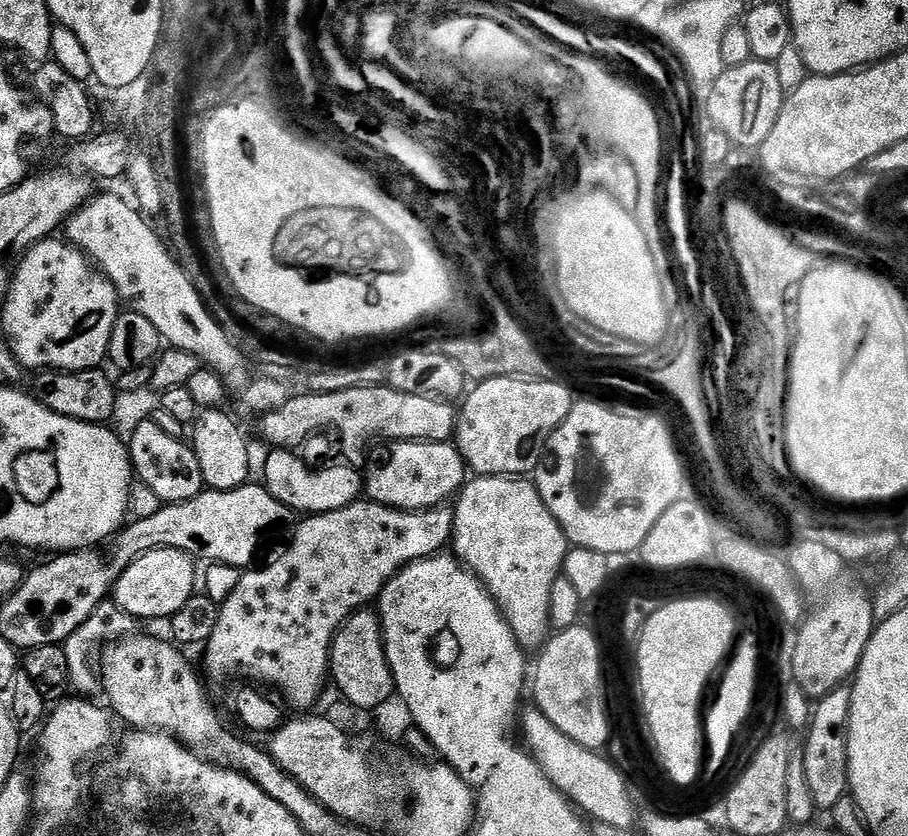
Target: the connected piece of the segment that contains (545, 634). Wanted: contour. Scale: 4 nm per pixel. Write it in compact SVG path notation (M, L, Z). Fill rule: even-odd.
M482 476L469 479L454 500L454 526L451 547L455 555L474 572L500 607L504 621L510 626L514 638L525 650L539 649L550 636L550 590L564 570L570 545L568 535L550 514L546 502L538 494L535 483L528 478L514 476Z

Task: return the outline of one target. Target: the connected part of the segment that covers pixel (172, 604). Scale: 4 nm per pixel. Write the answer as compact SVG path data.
M159 548L142 554L132 562L129 568L116 579L114 603L126 614L136 617L137 621L164 620L167 621L192 596L198 592L197 561L188 553L173 548Z

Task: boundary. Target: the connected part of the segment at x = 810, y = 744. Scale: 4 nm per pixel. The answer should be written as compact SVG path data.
M841 686L830 694L819 697L810 712L810 723L806 729L808 737L804 740L804 777L806 790L814 802L817 813L831 813L832 807L848 791L848 723L852 705L851 687Z

